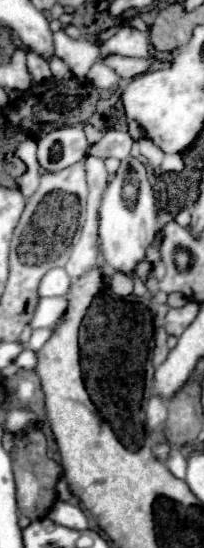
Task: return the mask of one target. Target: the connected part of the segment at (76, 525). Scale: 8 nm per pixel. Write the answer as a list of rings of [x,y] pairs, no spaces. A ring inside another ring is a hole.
[[[55,502],[55,506],[49,512],[49,518],[65,528],[73,528],[73,530],[85,530],[87,528],[87,518],[83,514],[83,510],[75,504],[69,502]]]

